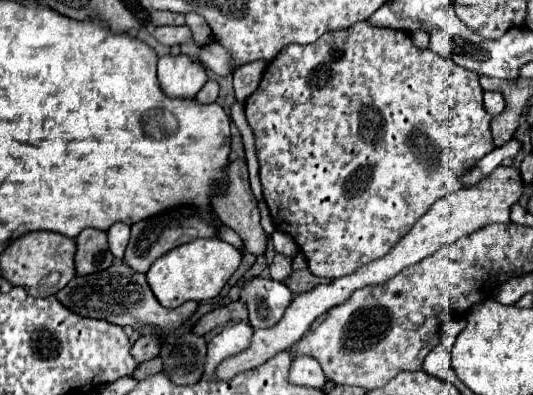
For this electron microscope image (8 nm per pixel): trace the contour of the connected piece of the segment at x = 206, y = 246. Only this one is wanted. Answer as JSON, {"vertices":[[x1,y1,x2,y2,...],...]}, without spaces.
{"vertices":[[199,238,179,248,173,248,165,256,153,262,147,272,147,282,155,294,155,298,165,308,177,308,189,300,201,302,215,298,227,280,233,276,237,266,241,264,241,252,219,238]]}

